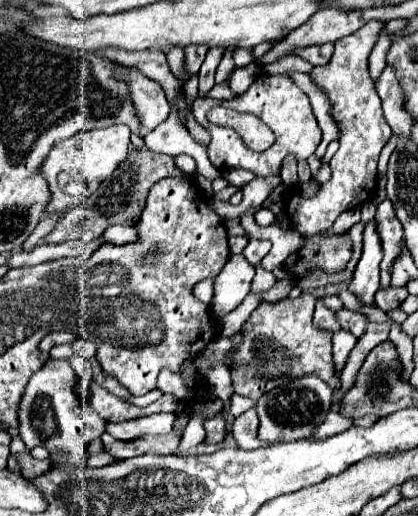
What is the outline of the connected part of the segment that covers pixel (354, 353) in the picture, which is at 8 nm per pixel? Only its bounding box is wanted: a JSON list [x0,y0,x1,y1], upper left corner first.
[333,322,391,404]

